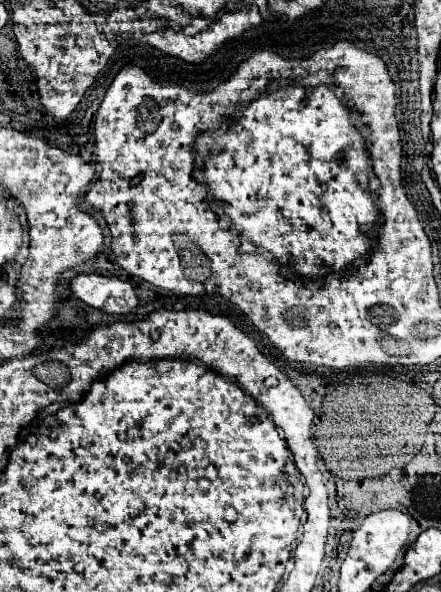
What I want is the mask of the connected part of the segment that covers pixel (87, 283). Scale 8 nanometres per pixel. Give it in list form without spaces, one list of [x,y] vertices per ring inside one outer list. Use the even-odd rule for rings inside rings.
[[[79,274],[69,282],[69,288],[81,302],[109,314],[131,314],[137,306],[133,286],[119,278]]]

